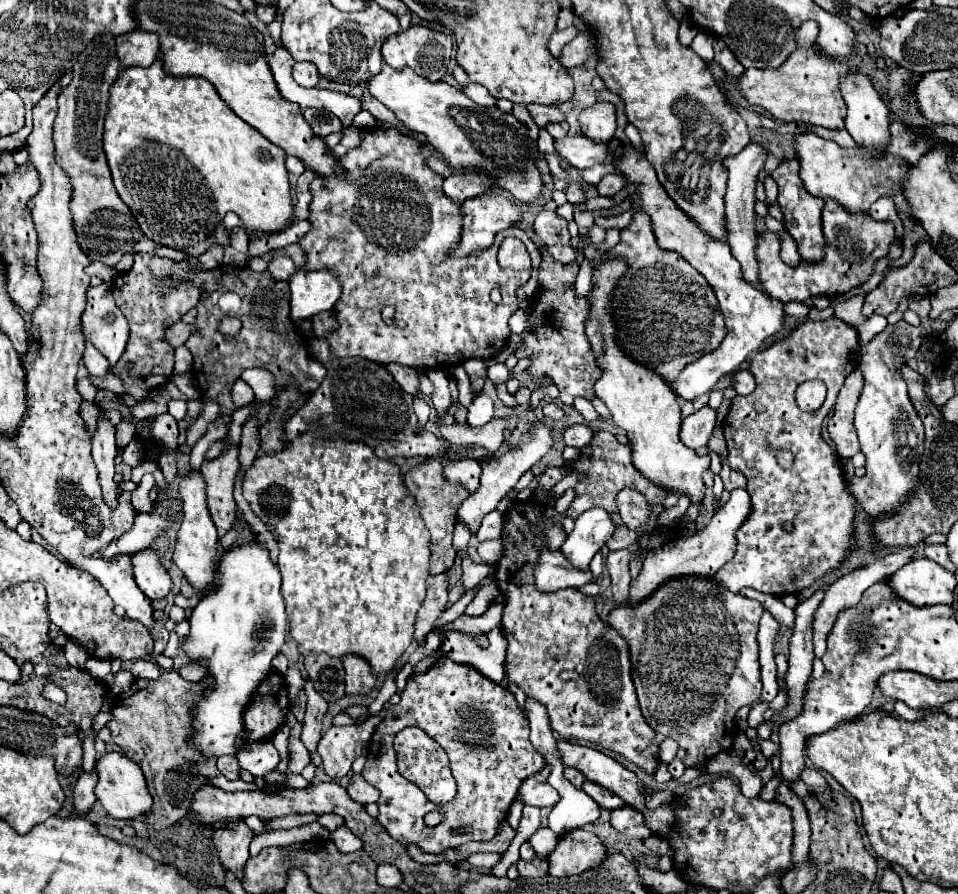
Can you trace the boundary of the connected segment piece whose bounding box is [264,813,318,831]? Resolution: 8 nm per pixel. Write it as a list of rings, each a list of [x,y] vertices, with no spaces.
[[[288,815],[288,817],[276,817],[276,819],[270,819],[266,825],[264,825],[264,831],[276,831],[276,829],[292,829],[292,827],[300,827],[304,823],[312,823],[316,821],[318,817],[316,815]]]

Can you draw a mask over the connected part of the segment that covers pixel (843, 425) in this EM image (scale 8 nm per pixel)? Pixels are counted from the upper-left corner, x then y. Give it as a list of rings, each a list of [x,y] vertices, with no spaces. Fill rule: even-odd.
[[[854,369],[846,377],[846,381],[838,393],[834,413],[828,421],[828,433],[842,459],[850,459],[852,455],[856,455],[860,451],[860,443],[858,443],[852,421],[854,421],[854,409],[856,409],[862,385],[864,385],[864,377],[860,375],[860,369]]]

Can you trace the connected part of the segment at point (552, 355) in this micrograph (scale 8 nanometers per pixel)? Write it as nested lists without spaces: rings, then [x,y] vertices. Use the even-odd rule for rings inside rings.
[[[540,247],[540,253],[542,253],[542,265],[538,271],[538,289],[530,305],[528,327],[520,333],[522,345],[514,349],[514,355],[518,359],[530,359],[530,365],[526,369],[528,375],[536,383],[550,379],[560,391],[558,399],[564,405],[572,407],[576,397],[584,397],[588,401],[596,397],[594,383],[602,375],[602,369],[596,365],[590,341],[584,333],[590,305],[588,299],[576,297],[574,293],[574,281],[580,267],[578,261],[562,265],[556,259],[552,259],[546,247]]]

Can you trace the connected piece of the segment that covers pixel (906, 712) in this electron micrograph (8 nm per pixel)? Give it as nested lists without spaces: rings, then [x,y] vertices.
[[[896,701],[894,703],[894,710],[898,717],[908,719],[908,721],[920,721],[920,719],[926,717],[926,711],[914,711],[914,709],[910,709],[908,705],[904,705],[902,701]]]

